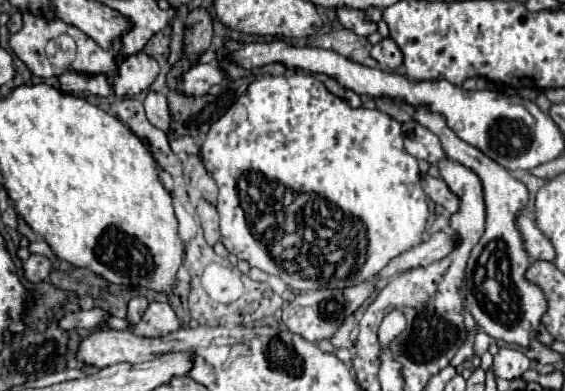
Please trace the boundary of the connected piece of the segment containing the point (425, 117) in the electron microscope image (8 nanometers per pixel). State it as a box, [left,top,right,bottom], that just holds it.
[414,107,548,347]

